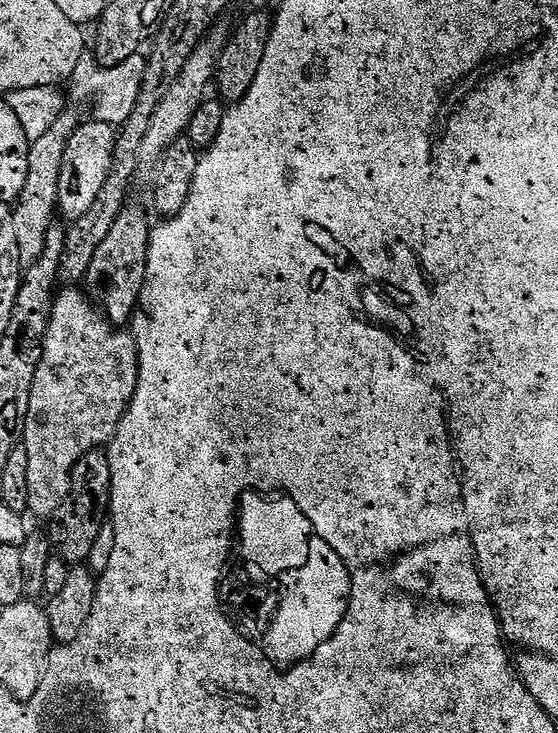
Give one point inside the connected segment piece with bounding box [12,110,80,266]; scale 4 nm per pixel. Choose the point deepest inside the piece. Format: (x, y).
(32, 214)

